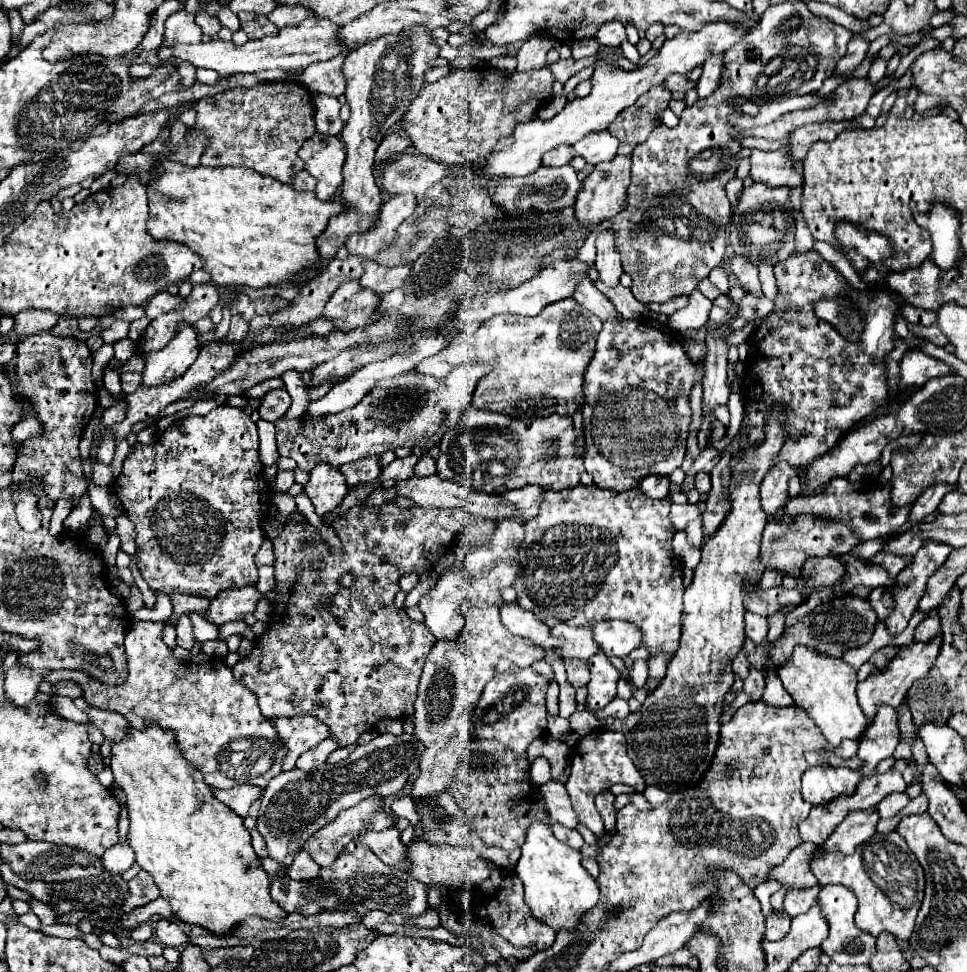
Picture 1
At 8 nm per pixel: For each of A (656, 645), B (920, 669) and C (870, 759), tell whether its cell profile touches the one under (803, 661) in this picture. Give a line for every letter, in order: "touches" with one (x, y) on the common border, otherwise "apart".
A: apart
B: touches (858, 703)
C: touches (866, 730)

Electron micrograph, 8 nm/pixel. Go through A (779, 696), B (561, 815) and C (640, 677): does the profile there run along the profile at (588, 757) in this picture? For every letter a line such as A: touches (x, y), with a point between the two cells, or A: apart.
A: apart
B: touches (571, 802)
C: apart

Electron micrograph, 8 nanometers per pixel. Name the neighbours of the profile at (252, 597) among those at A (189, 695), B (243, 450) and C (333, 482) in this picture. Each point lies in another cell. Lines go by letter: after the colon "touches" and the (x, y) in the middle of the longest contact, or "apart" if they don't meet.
A: apart
B: touches (231, 589)
C: apart

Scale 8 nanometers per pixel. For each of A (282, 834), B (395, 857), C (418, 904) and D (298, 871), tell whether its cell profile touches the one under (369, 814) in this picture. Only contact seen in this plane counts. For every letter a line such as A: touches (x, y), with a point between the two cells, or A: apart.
A: touches (339, 813)
B: touches (373, 829)
C: touches (340, 854)
D: touches (312, 858)

